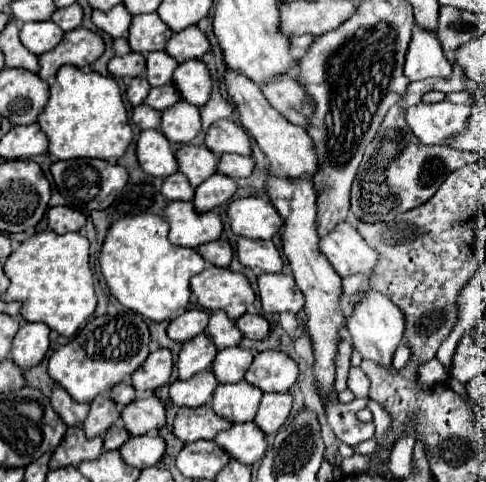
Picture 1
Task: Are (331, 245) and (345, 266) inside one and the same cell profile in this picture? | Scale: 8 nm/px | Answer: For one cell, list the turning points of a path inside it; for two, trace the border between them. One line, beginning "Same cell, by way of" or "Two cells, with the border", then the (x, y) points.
Same cell, by way of (341, 255)

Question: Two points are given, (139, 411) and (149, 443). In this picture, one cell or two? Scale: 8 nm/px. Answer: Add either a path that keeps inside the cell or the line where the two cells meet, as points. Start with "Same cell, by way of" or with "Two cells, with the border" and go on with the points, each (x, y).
Two cells, with the border (131, 436), (141, 436), (151, 432), (158, 432)

